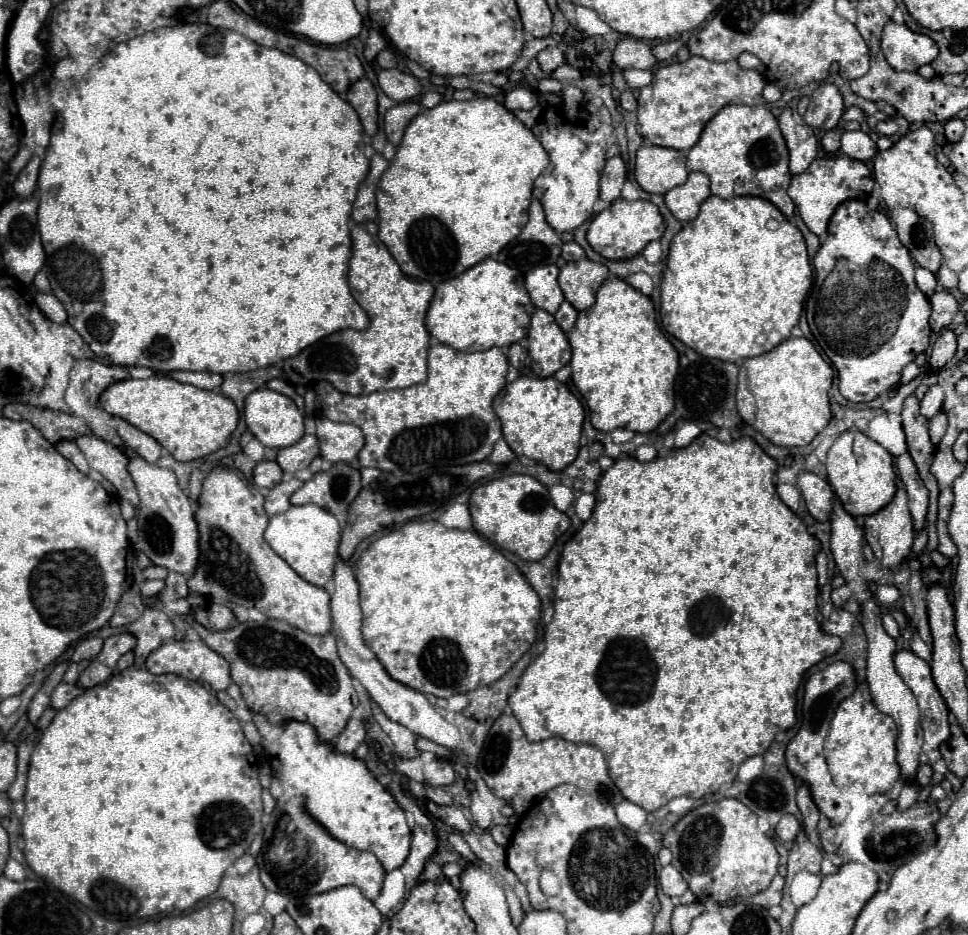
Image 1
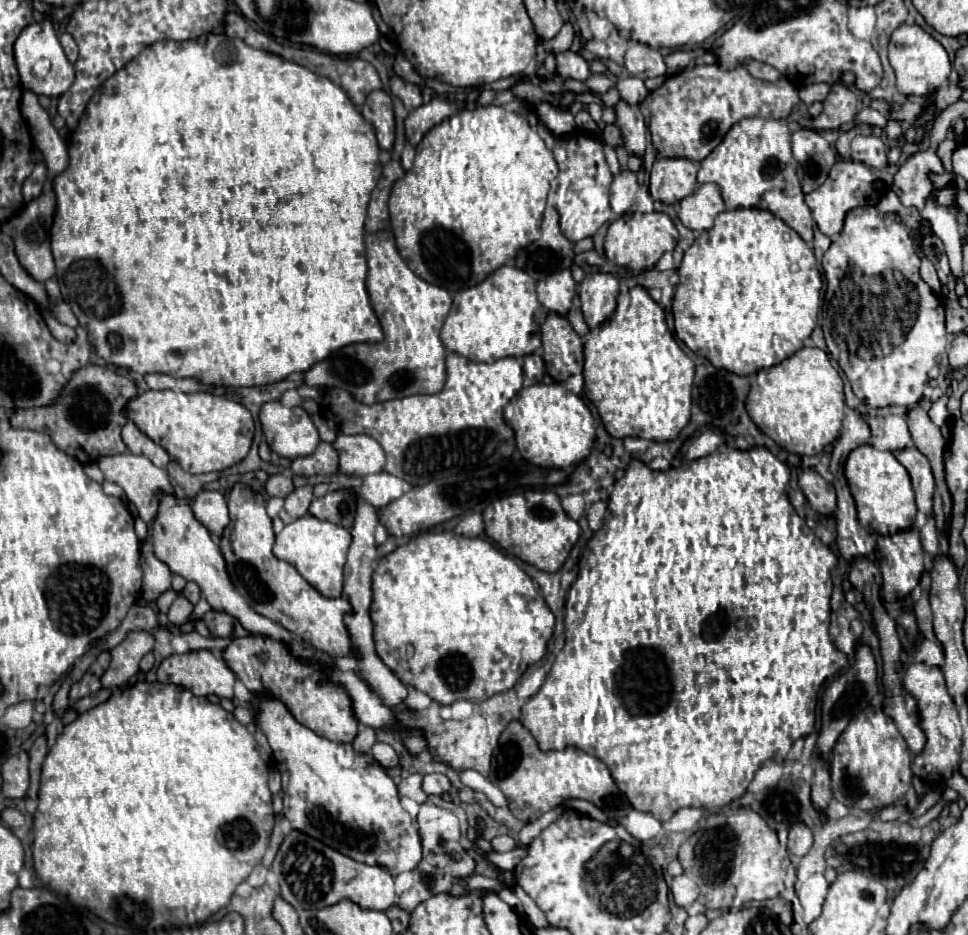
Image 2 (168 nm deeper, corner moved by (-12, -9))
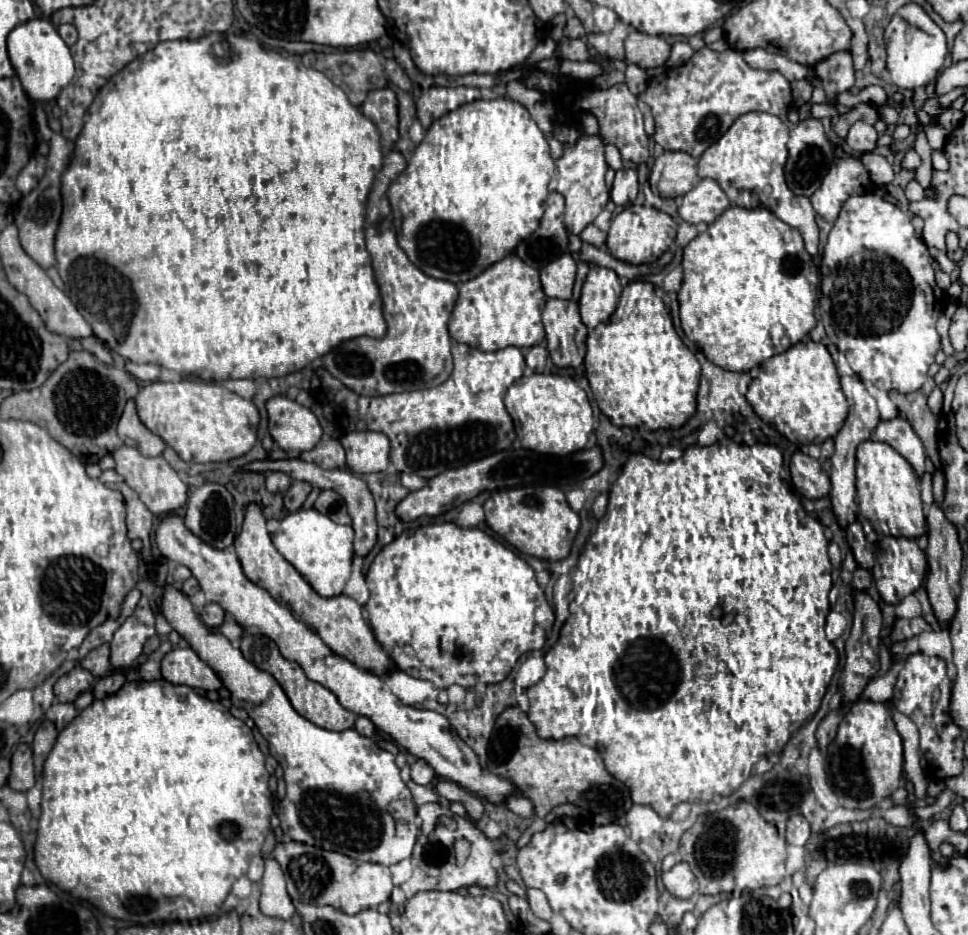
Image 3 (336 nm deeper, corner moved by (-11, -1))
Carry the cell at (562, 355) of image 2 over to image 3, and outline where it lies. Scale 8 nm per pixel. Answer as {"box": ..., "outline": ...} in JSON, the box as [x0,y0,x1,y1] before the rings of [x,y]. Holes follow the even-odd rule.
{"box":[542,299,588,367],"outline":[[[548,299],[542,311],[548,353],[556,367],[580,367],[586,355],[588,329],[580,321],[578,305],[564,299]]]}

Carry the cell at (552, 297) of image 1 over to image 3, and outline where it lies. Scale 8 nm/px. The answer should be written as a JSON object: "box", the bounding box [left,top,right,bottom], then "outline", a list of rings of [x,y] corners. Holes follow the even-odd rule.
{"box":[540,253,576,299],"outline":[[[564,253],[562,257],[554,259],[540,271],[542,279],[542,289],[546,297],[556,297],[556,299],[570,299],[572,297],[572,287],[576,279],[576,263],[570,253]]]}

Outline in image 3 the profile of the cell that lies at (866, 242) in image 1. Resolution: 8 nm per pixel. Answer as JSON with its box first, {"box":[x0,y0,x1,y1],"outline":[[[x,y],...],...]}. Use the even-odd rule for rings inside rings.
{"box":[820,195,944,393],"outline":[[[876,195],[850,197],[828,235],[822,253],[822,297],[820,315],[828,339],[846,355],[852,371],[864,381],[882,391],[896,389],[914,393],[928,377],[928,367],[934,363],[936,351],[942,349],[936,321],[944,303],[944,291],[934,281],[932,257],[926,245],[916,239],[912,221],[894,203]]]}

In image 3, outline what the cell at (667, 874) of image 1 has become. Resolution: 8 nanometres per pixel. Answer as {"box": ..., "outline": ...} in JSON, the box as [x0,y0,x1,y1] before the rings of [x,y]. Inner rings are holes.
{"box":[662,863,698,899],"outline":[[[676,863],[670,871],[662,873],[662,883],[670,895],[678,899],[692,899],[698,891],[698,881],[688,863]]]}

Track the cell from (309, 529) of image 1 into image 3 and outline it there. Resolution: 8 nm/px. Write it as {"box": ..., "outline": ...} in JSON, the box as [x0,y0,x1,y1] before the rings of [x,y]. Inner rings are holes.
{"box":[272,507,354,597],"outline":[[[302,507],[280,521],[280,527],[274,533],[272,541],[274,547],[284,555],[284,559],[304,575],[304,579],[312,585],[312,589],[318,595],[334,597],[342,593],[352,571],[352,539],[354,529],[350,525],[334,523],[330,517],[318,513],[316,509]]]}

